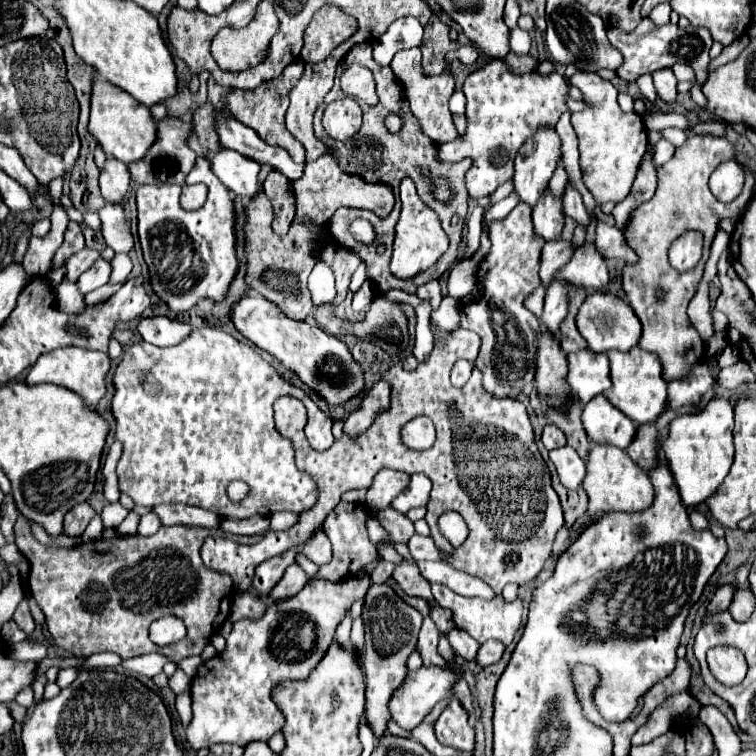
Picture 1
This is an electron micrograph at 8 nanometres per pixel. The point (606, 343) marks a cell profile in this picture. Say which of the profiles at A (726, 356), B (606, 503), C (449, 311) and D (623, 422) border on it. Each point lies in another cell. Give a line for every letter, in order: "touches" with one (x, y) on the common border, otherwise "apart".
A: apart
B: apart
C: apart
D: apart

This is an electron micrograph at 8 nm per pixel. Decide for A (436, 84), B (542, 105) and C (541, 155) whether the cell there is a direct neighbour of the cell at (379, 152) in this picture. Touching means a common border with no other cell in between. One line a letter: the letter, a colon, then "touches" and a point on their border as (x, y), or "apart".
A: touches (422, 128)
B: touches (456, 163)
C: apart

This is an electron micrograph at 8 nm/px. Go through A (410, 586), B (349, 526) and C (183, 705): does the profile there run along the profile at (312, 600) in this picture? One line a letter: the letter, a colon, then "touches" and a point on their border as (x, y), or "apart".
A: apart
B: touches (336, 581)
C: touches (191, 707)

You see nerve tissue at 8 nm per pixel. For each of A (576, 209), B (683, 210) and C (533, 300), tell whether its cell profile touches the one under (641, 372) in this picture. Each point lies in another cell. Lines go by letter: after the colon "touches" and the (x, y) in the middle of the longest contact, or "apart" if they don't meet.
A: apart
B: touches (658, 358)
C: apart

